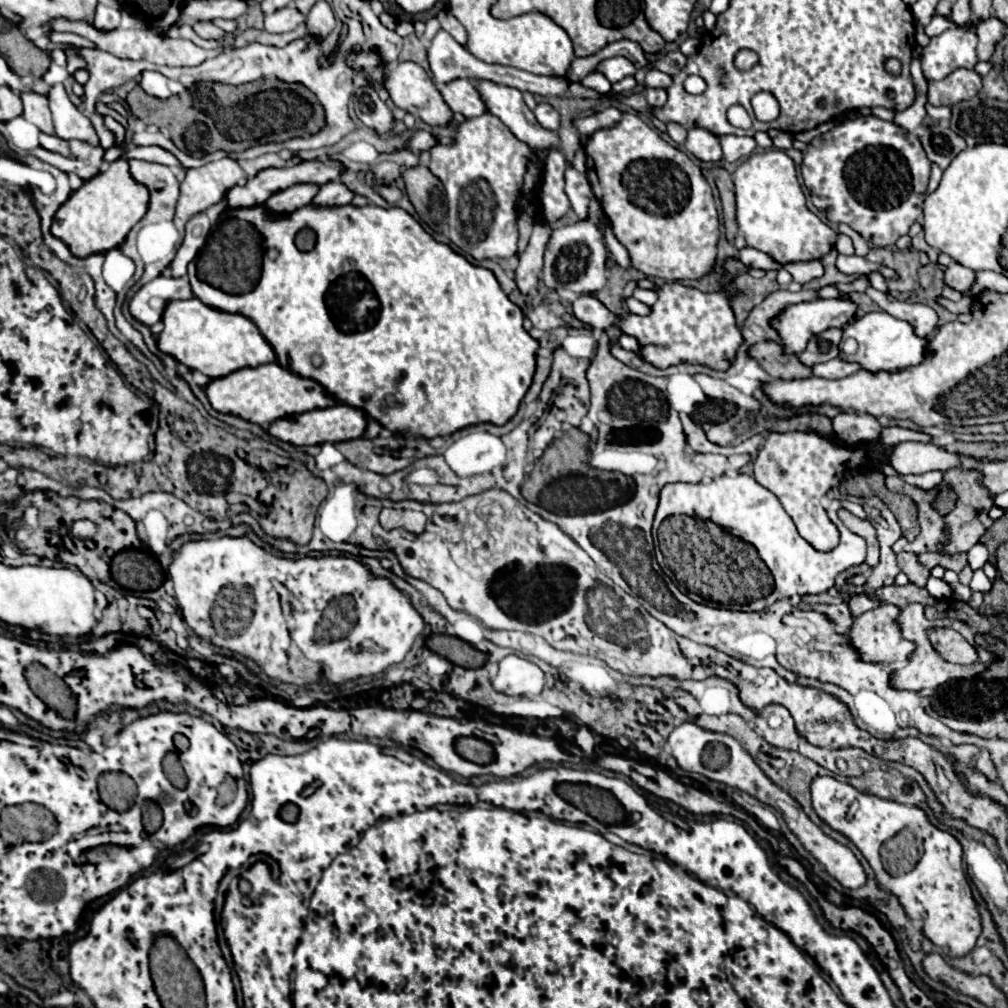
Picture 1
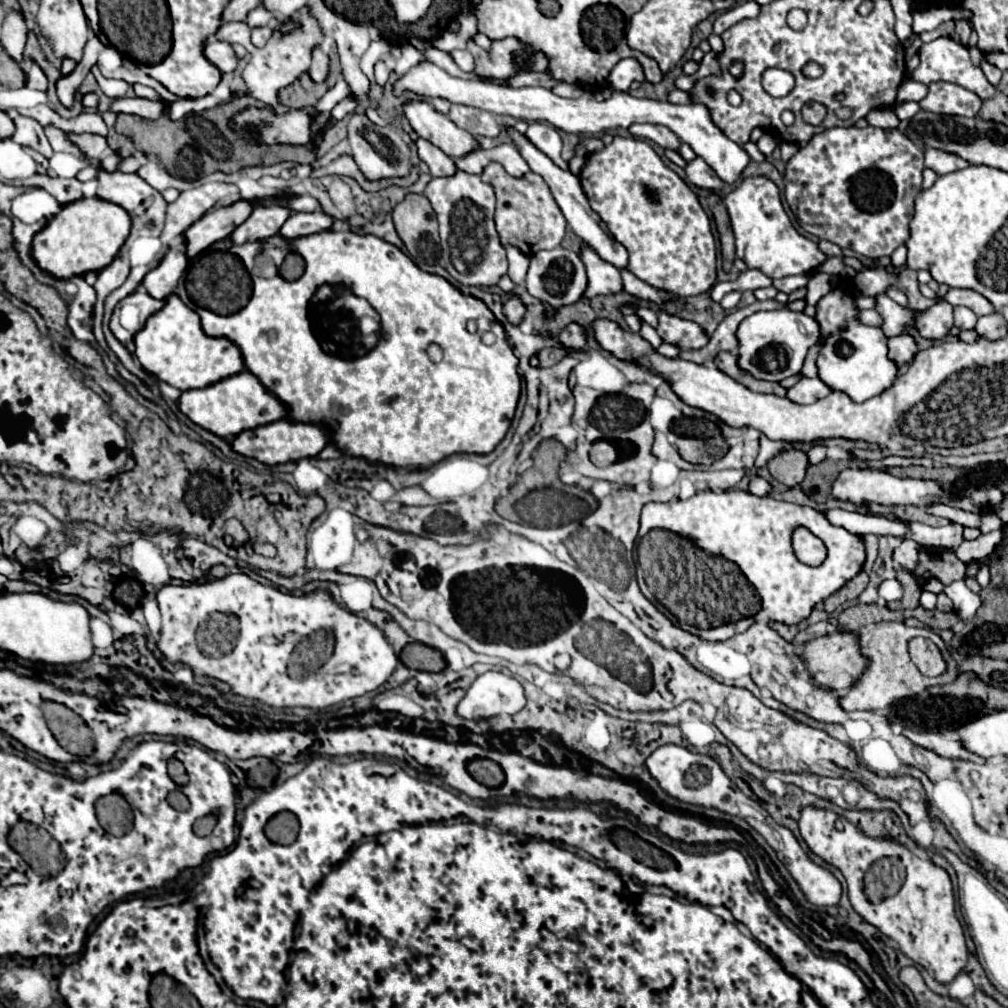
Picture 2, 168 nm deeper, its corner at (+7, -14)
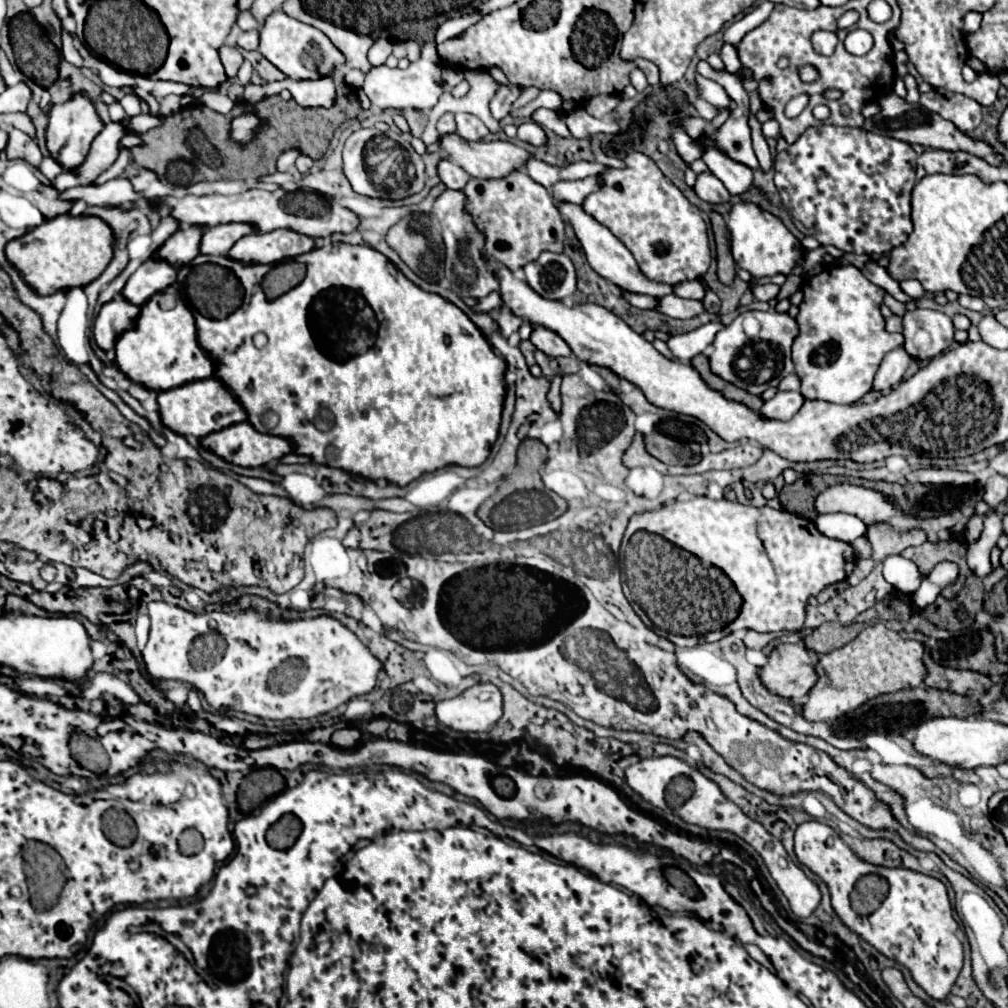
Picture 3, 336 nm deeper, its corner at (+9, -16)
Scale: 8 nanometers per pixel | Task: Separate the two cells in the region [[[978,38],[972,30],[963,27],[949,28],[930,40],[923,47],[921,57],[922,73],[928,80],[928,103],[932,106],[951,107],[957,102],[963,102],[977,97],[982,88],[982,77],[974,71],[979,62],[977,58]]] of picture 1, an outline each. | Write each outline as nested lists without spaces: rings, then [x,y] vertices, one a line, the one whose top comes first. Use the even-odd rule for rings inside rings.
[[[963,27],[949,28],[923,47],[921,67],[928,81],[942,80],[957,68],[974,69],[978,38],[972,30]]]
[[[957,68],[942,80],[928,82],[928,103],[951,107],[977,97],[982,88],[982,77],[974,69]]]

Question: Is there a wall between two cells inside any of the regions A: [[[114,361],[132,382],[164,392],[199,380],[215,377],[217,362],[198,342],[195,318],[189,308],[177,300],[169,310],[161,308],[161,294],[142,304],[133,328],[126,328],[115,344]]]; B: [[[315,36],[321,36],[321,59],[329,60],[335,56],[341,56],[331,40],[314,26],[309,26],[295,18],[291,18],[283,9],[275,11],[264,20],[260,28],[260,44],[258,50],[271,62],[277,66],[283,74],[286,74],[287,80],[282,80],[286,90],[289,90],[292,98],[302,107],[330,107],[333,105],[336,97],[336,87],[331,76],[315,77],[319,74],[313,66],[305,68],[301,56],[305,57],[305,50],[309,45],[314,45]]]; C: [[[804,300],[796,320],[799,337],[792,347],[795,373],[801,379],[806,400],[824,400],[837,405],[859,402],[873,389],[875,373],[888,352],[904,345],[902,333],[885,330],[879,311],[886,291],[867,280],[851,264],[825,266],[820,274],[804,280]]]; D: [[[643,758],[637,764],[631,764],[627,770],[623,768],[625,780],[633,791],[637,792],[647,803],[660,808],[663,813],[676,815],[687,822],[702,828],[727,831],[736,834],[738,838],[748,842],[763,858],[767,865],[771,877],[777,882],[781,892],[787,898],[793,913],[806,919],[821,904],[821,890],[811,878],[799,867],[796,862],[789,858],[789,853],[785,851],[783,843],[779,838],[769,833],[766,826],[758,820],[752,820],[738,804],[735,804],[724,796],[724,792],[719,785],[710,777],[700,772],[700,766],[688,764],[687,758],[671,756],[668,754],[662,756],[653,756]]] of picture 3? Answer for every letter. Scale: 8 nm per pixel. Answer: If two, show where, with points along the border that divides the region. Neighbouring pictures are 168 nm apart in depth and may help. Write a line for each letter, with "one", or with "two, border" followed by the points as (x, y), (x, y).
A: one
B: two, border (288, 77), (292, 79), (316, 77)
C: one
D: one

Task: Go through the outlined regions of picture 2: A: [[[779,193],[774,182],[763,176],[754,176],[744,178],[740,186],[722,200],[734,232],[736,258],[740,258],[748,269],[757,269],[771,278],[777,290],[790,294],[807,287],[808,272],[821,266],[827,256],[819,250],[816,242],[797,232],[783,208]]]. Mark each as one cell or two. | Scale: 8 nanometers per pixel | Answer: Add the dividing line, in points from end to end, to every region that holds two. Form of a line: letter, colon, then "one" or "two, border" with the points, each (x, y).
A: two, border (807, 275), (805, 273), (798, 273), (772, 279)

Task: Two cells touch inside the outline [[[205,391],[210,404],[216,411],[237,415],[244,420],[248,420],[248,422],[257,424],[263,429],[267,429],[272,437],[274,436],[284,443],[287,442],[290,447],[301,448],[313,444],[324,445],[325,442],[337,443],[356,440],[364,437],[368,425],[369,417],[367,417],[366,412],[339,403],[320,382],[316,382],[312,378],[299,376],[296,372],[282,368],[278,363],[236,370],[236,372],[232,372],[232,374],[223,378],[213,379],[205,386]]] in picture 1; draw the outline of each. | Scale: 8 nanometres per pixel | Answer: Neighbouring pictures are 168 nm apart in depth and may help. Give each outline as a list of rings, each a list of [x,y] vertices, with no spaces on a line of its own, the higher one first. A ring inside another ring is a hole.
[[[278,363],[236,370],[223,378],[213,379],[205,386],[205,391],[210,404],[216,411],[240,416],[263,429],[267,429],[271,423],[285,416],[330,408],[332,405],[339,404],[339,401],[328,393],[320,382],[299,376],[296,372],[282,368]]]
[[[339,403],[330,406],[330,408],[314,409],[310,412],[303,412],[303,414],[285,416],[271,423],[271,426],[267,427],[267,431],[272,437],[274,436],[284,443],[287,442],[290,447],[301,448],[313,444],[324,445],[325,442],[337,443],[363,438],[368,419],[366,412]]]

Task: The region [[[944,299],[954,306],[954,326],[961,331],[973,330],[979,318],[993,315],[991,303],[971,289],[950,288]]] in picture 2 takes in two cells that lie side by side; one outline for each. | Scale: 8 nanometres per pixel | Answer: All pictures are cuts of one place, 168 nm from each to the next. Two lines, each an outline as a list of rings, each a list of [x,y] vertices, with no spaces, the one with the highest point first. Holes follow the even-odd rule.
[[[950,288],[948,294],[944,297],[947,302],[954,307],[966,307],[977,313],[978,318],[993,315],[993,307],[982,294],[971,289]]]
[[[954,307],[954,326],[959,330],[973,330],[978,325],[977,313],[966,307]]]

